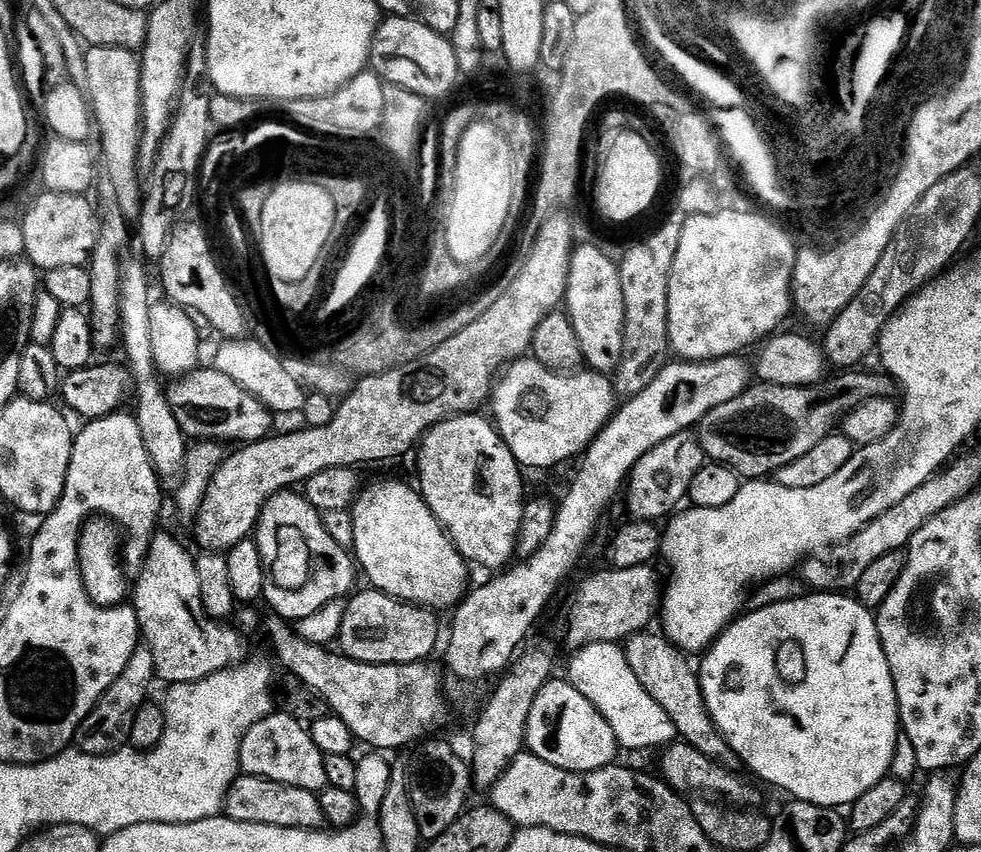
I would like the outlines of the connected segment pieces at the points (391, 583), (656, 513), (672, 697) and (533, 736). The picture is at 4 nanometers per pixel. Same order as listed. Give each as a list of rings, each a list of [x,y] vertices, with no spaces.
[[[384,480],[367,488],[353,503],[352,536],[356,539],[355,559],[359,567],[368,575],[368,580],[377,592],[384,592],[396,600],[425,610],[436,608],[455,609],[460,601],[468,595],[469,565],[460,551],[452,544],[452,539],[444,533],[441,524],[434,518],[419,491],[398,480]]]
[[[691,431],[679,432],[665,444],[660,444],[646,454],[634,466],[632,475],[626,481],[628,512],[636,522],[659,522],[671,517],[685,503],[691,480],[706,464],[706,453],[700,447],[699,439]]]
[[[643,632],[631,637],[626,644],[626,664],[631,668],[641,691],[662,711],[674,726],[677,737],[698,750],[703,757],[731,771],[739,769],[739,757],[717,730],[705,706],[701,679],[692,672],[684,659],[663,635]]]
[[[564,678],[550,679],[534,698],[534,706],[530,710],[528,719],[526,748],[532,755],[542,758],[542,762],[569,774],[595,774],[607,769],[608,760],[614,759],[616,752],[618,753],[614,730],[607,724],[606,718],[577,690],[575,685]]]

